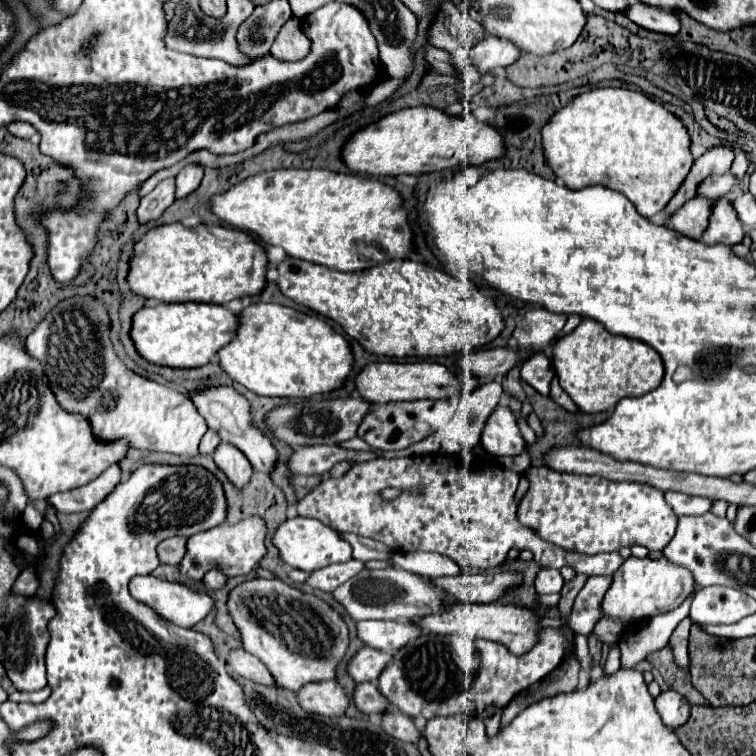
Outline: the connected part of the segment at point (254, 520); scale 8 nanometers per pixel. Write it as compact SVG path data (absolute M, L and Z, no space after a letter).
M246 517L236 525L222 523L214 529L196 533L188 539L188 549L178 569L182 575L186 575L192 581L202 581L204 575L214 567L220 569L226 577L248 575L258 565L258 561L266 555L264 535L266 535L266 525L260 517Z

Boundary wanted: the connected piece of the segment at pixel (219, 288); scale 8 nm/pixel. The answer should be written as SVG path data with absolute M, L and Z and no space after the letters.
M182 223L160 225L144 233L140 241L134 243L126 283L134 295L156 299L162 303L228 303L246 295L258 295L266 285L266 251L248 233L222 227L222 225L196 225L186 227Z

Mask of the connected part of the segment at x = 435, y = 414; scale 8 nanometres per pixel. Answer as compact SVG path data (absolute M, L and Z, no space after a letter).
M422 399L422 401L390 401L378 407L372 407L358 425L358 437L364 439L368 445L376 449L392 449L400 451L410 447L412 443L422 441L424 437L442 431L444 425L452 419L454 409L450 401L436 401L436 399Z

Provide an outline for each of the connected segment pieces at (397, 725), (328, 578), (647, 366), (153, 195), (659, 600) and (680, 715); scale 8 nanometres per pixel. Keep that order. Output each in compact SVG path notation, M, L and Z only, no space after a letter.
M388 709L380 713L380 725L388 735L406 743L416 743L420 737L420 731L414 725L414 721L408 719L408 715L400 713L398 709Z
M350 559L350 561L346 561L346 563L328 565L328 567L324 567L324 569L312 571L304 583L306 583L308 587L312 587L312 589L334 591L336 585L342 585L344 581L348 581L350 577L354 577L354 575L360 573L362 569L364 569L364 561Z
M584 319L572 333L558 337L550 347L550 357L562 389L586 413L612 409L628 395L644 395L656 389L664 377L662 357L650 345L612 335L594 319Z
M168 177L160 181L154 191L150 191L146 197L140 199L140 207L136 211L138 221L146 223L152 219L158 219L162 211L174 201L174 177Z
M628 557L620 565L620 569L612 575L612 585L604 595L600 607L604 609L606 619L616 619L624 625L630 625L650 619L654 615L674 611L692 593L692 589L694 589L692 573L688 573L688 569L680 565L672 565L666 557L660 559Z
M662 691L654 699L656 711L662 719L662 723L670 729L676 729L688 721L690 715L690 703L676 691Z

